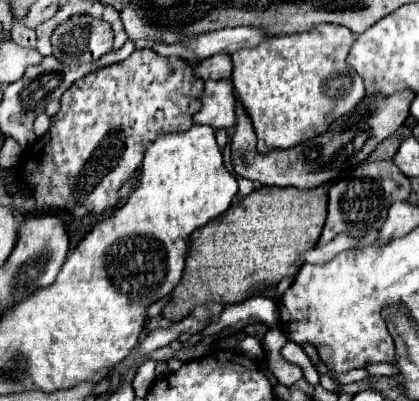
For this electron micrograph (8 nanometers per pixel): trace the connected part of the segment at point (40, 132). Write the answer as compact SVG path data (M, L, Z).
M40 114L36 120L34 120L34 130L36 130L36 136L44 136L48 132L48 128L52 126L52 116L50 114Z

